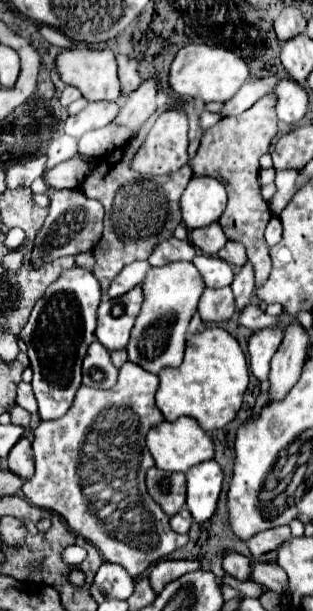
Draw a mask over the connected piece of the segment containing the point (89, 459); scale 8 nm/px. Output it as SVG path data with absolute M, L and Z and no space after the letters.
M130 361L122 365L114 389L90 389L82 385L76 393L74 405L64 417L42 421L36 427L32 441L36 471L22 487L32 505L58 513L76 535L90 541L106 561L122 565L134 579L140 577L152 563L188 543L188 535L180 535L170 529L166 513L150 499L144 485L146 471L154 465L144 437L152 425L164 419L154 405L156 387L158 377Z

